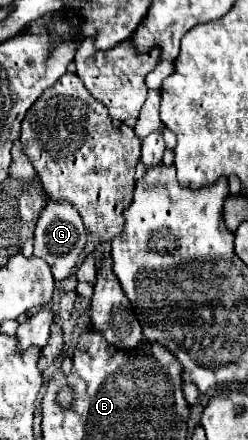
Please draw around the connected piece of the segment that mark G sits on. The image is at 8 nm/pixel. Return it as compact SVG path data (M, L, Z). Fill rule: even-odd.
M50 199L36 225L34 255L44 259L50 265L54 279L66 279L72 273L74 265L78 263L84 243L86 243L86 229L84 229L78 209L74 209L74 205L70 205L70 201L52 201Z

